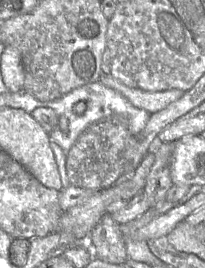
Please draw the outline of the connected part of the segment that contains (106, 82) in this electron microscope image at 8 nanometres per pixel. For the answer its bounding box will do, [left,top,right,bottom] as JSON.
[99,73,185,114]

